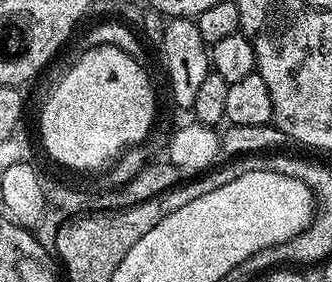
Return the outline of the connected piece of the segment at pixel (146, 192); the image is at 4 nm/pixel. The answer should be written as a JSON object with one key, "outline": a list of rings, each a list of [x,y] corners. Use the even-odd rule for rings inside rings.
{"outline":[[[168,160],[156,162],[142,169],[138,174],[134,175],[128,183],[116,190],[108,190],[98,194],[88,192],[86,190],[76,190],[68,188],[60,184],[47,185],[46,191],[46,214],[43,216],[41,223],[35,228],[34,233],[40,246],[44,248],[46,253],[55,253],[58,228],[66,221],[80,217],[86,213],[103,210],[117,210],[119,208],[128,208],[148,199],[157,198],[167,189],[173,188],[176,184],[183,181],[184,173],[178,167],[170,163]]]}

